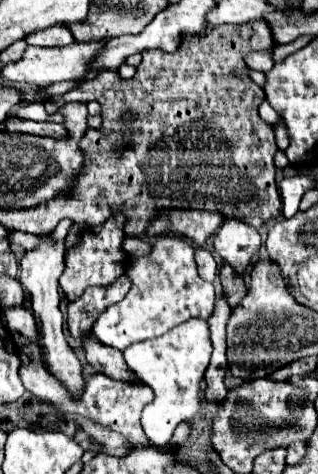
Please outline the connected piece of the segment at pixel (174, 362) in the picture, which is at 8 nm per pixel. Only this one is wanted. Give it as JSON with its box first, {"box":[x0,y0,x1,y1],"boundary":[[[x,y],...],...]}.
{"box":[123,320,211,446],"boundary":[[[187,320],[175,330],[147,342],[135,342],[123,354],[129,368],[141,378],[153,392],[155,398],[143,410],[143,430],[151,442],[157,446],[167,446],[171,434],[179,422],[185,422],[201,412],[201,380],[211,360],[211,340],[209,326],[205,320]]]}

